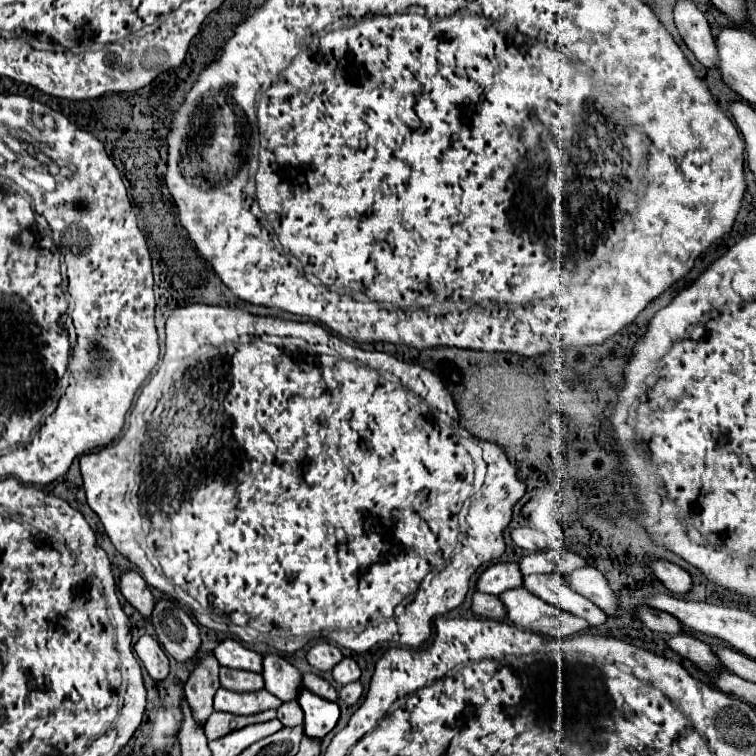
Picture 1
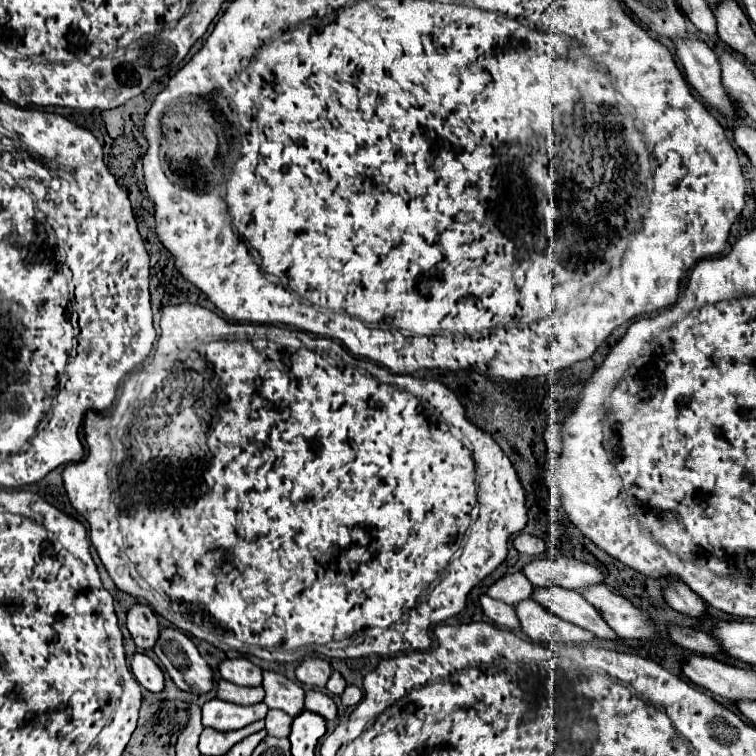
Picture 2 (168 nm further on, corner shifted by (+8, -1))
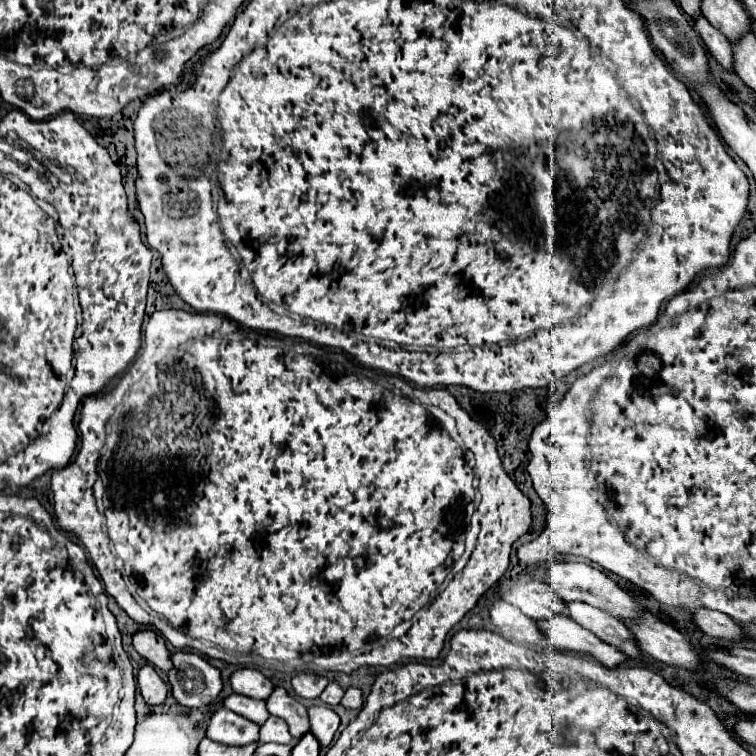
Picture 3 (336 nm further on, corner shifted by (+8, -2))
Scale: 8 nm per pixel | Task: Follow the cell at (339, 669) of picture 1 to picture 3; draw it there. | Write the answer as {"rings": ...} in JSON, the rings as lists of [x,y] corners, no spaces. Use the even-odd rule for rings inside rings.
{"rings":[[[329,682],[327,684],[327,688],[323,690],[323,694],[321,694],[321,700],[325,702],[325,704],[329,704],[329,706],[337,706],[339,702],[341,702],[341,698],[343,698],[343,688],[337,684],[337,682]]]}

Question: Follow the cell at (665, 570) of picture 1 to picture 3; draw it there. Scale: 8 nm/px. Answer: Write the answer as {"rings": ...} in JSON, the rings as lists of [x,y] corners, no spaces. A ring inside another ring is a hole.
{"rings":[[[697,608],[697,612],[693,612],[693,622],[701,632],[705,632],[713,638],[737,640],[741,636],[741,626],[737,622],[733,622],[729,616],[715,612],[715,610]]]}

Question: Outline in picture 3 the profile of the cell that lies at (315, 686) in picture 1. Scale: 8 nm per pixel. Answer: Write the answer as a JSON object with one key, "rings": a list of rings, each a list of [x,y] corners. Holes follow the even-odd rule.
{"rings":[[[319,704],[309,708],[309,722],[311,722],[311,732],[317,736],[321,748],[327,748],[333,740],[333,734],[339,728],[339,716],[329,706]]]}

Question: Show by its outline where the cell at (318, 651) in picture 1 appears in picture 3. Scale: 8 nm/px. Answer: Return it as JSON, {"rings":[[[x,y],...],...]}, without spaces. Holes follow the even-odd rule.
{"rings":[[[301,672],[301,674],[293,676],[291,684],[293,684],[297,696],[301,696],[301,698],[317,698],[317,696],[321,696],[321,692],[329,684],[329,680],[325,676],[313,674],[313,672]]]}

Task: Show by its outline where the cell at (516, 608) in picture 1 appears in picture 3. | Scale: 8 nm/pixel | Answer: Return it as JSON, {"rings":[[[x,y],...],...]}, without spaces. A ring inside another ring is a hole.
{"rings":[[[553,616],[553,620],[535,620],[535,622],[559,650],[591,654],[593,658],[597,658],[601,664],[609,668],[627,660],[623,652],[599,640],[593,632],[579,626],[567,616]]]}

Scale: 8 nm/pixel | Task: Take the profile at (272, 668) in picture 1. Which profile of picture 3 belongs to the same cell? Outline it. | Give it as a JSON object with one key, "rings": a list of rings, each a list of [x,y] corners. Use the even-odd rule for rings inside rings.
{"rings":[[[275,686],[273,690],[275,692],[267,700],[267,710],[273,716],[277,716],[277,718],[287,722],[293,740],[301,738],[305,732],[309,732],[307,708],[295,696],[291,696],[283,686]]]}

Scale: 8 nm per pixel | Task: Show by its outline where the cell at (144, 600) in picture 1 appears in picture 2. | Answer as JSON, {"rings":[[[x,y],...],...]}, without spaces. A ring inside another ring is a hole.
{"rings":[[[135,603],[131,607],[131,611],[127,613],[127,629],[131,633],[133,643],[139,649],[147,651],[155,647],[159,637],[159,621],[157,621],[157,615],[149,609],[149,605]]]}

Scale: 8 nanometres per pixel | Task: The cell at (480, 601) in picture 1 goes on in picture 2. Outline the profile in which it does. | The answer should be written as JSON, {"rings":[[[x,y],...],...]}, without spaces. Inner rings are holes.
{"rings":[[[483,595],[481,597],[481,607],[483,607],[483,613],[499,627],[507,627],[511,631],[519,631],[519,619],[517,619],[517,613],[511,605],[503,603],[503,601],[497,601],[489,595]]]}

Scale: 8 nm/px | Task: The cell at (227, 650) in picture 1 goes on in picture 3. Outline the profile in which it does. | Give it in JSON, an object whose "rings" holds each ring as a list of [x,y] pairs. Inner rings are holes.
{"rings":[[[239,668],[231,674],[231,688],[237,694],[251,696],[251,698],[261,698],[267,700],[269,694],[273,692],[273,684],[267,676],[263,676],[259,670],[253,668]]]}

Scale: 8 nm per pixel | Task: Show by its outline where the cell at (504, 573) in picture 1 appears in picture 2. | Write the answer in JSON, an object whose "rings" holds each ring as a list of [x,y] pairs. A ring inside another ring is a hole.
{"rings":[[[511,573],[511,575],[505,575],[503,579],[499,579],[497,583],[493,583],[487,591],[489,597],[493,599],[501,599],[509,605],[517,605],[525,599],[531,599],[533,595],[533,585],[529,583],[529,579],[523,575],[523,573]]]}

